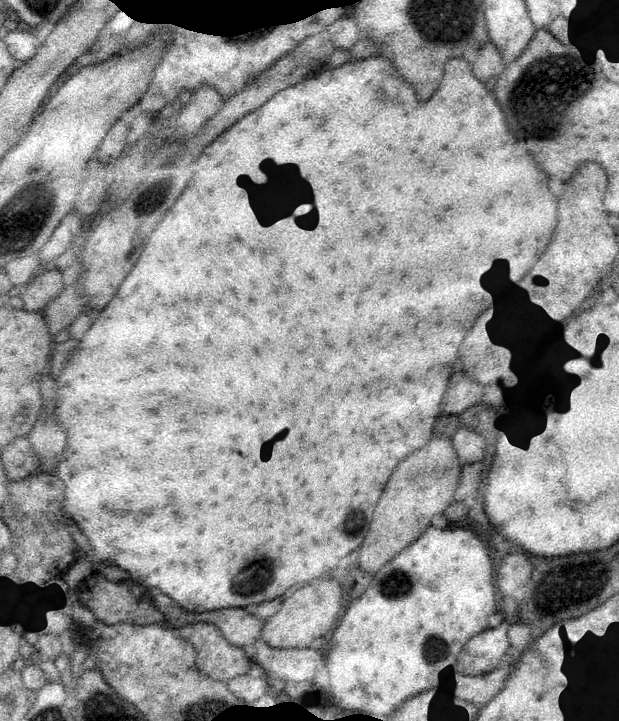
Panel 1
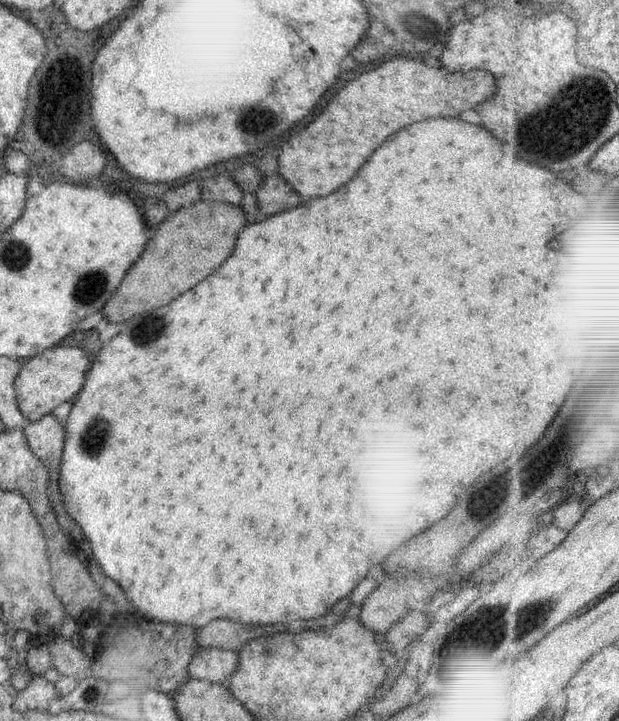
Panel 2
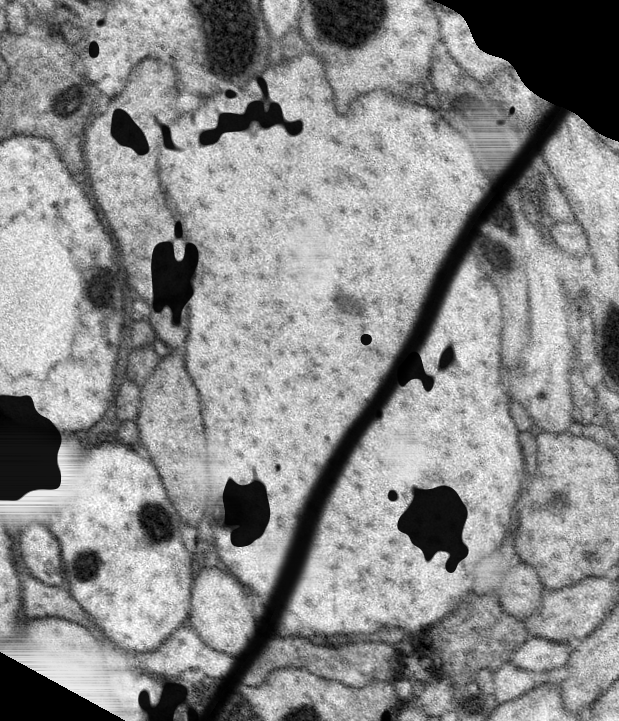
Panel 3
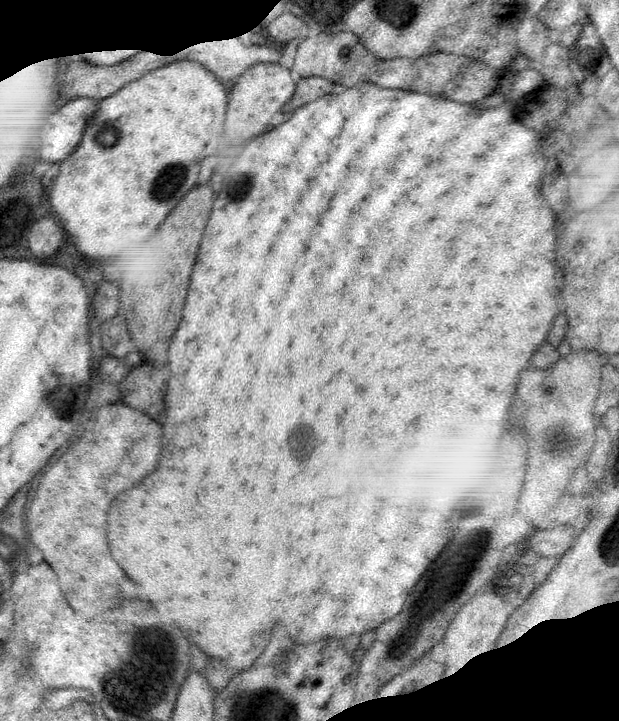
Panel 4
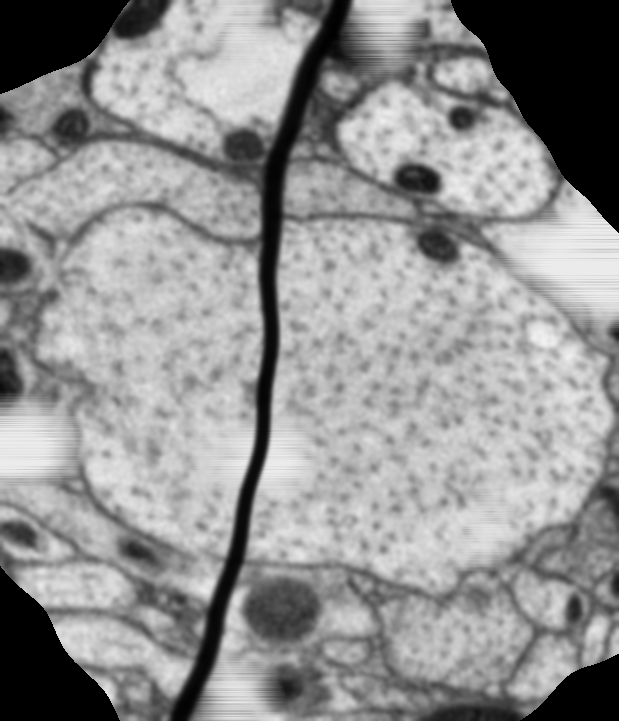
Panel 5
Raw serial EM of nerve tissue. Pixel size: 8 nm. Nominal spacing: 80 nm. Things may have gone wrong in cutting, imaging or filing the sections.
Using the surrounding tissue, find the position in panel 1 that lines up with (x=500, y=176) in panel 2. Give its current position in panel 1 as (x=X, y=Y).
(x=489, y=160)

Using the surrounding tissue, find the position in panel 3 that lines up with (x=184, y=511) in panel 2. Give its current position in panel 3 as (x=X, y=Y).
(x=360, y=535)

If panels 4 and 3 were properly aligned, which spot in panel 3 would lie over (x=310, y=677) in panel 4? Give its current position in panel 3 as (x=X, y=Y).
(x=383, y=69)

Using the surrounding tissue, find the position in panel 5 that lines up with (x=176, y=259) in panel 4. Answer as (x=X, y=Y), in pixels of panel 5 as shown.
(x=347, y=201)

